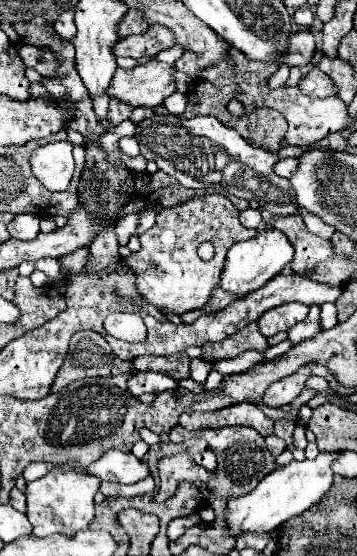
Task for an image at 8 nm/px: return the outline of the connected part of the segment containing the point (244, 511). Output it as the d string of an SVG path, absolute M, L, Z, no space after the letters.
M318 453L318 457L312 461L310 459L306 459L302 463L292 461L284 469L268 473L256 485L256 489L250 491L248 495L228 499L228 505L226 505L228 533L236 539L246 533L270 533L270 531L278 529L290 517L296 517L296 515L304 513L306 509L310 509L312 505L316 505L324 497L324 493L332 487L330 465L338 455L340 453Z

